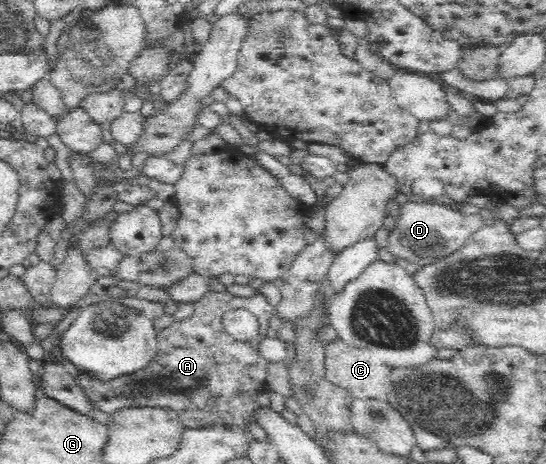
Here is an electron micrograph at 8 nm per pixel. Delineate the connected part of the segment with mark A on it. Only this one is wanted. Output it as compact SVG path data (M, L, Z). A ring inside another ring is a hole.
M227 291L206 293L194 303L194 312L189 318L174 321L158 332L157 354L145 368L111 380L94 379L81 372L73 379L85 393L93 411L112 414L126 408L169 408L178 414L186 428L246 430L247 424L258 422L257 392L265 388L269 364L269 360L260 353L260 344L266 339L265 328L275 310L265 294L239 298ZM238 308L249 310L259 321L260 330L251 340L237 340L224 329L225 313Z

